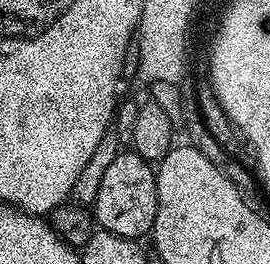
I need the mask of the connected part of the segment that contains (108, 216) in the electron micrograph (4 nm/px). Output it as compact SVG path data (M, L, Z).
M122 151L106 167L106 175L102 175L102 187L98 187L98 199L94 206L94 221L99 228L119 237L140 239L140 236L151 234L152 224L156 218L156 174L149 162L141 159L135 151Z

